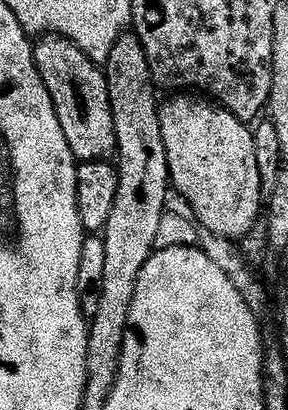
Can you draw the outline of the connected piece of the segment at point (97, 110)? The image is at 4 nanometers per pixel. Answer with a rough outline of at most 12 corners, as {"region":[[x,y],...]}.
{"region":[[40,38],[35,68],[76,160],[116,150],[106,74]]}

